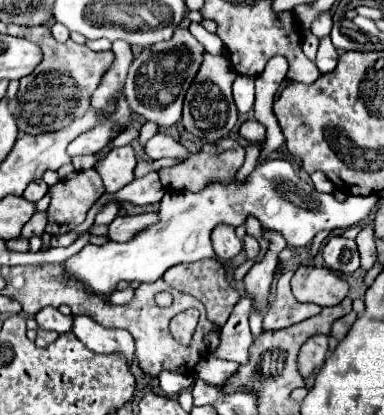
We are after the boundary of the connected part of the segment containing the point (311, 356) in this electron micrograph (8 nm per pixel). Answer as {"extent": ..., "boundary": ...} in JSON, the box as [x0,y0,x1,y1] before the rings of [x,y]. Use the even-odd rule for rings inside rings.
{"extent":[299,336,329,378],"boundary":[[[313,336],[303,344],[299,352],[299,372],[303,378],[307,378],[315,368],[321,368],[325,362],[325,354],[329,350],[329,338],[327,336]]]}

